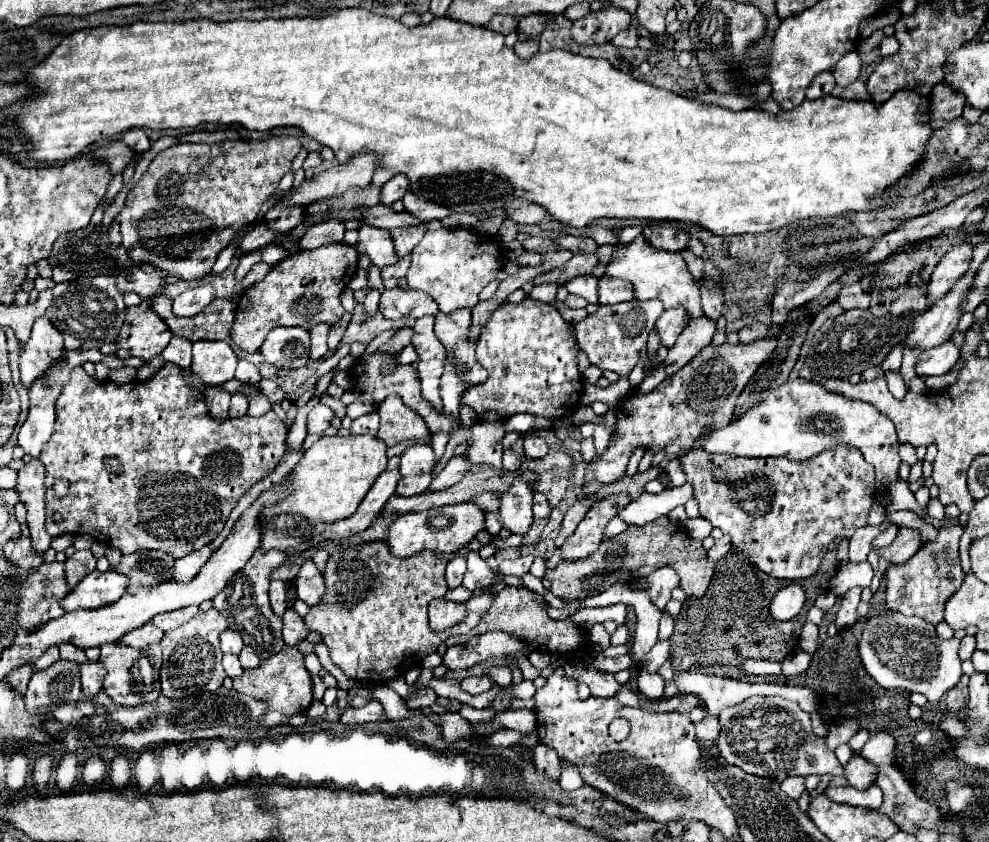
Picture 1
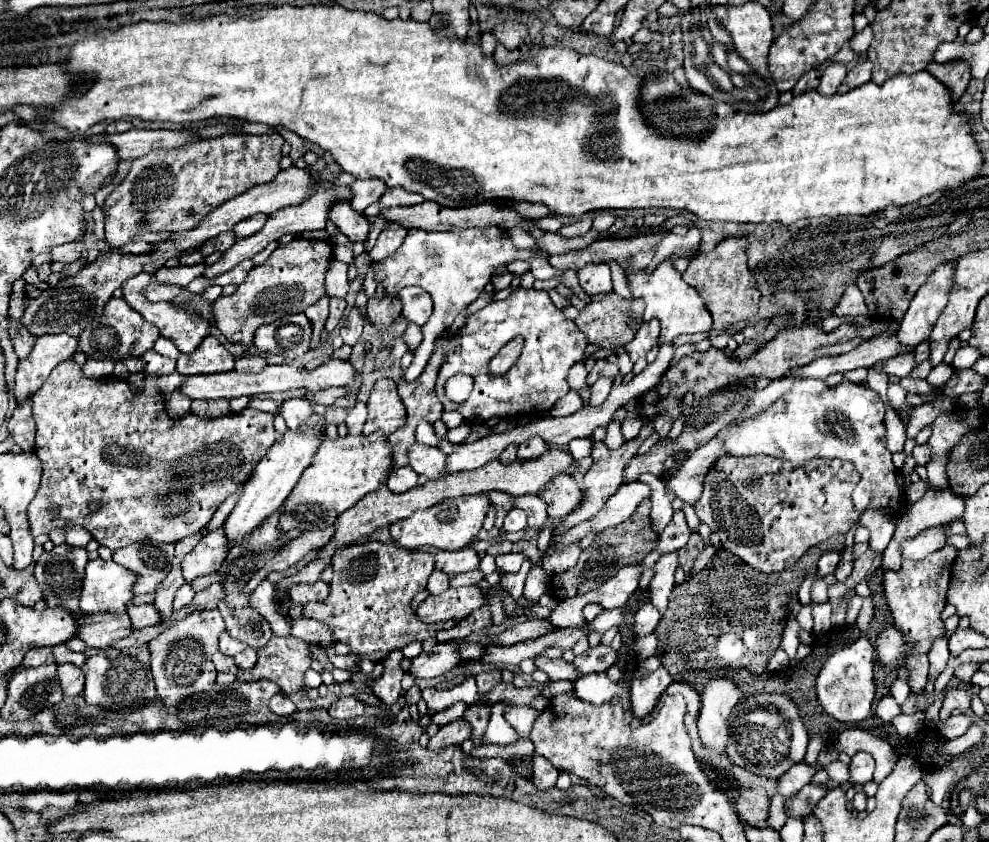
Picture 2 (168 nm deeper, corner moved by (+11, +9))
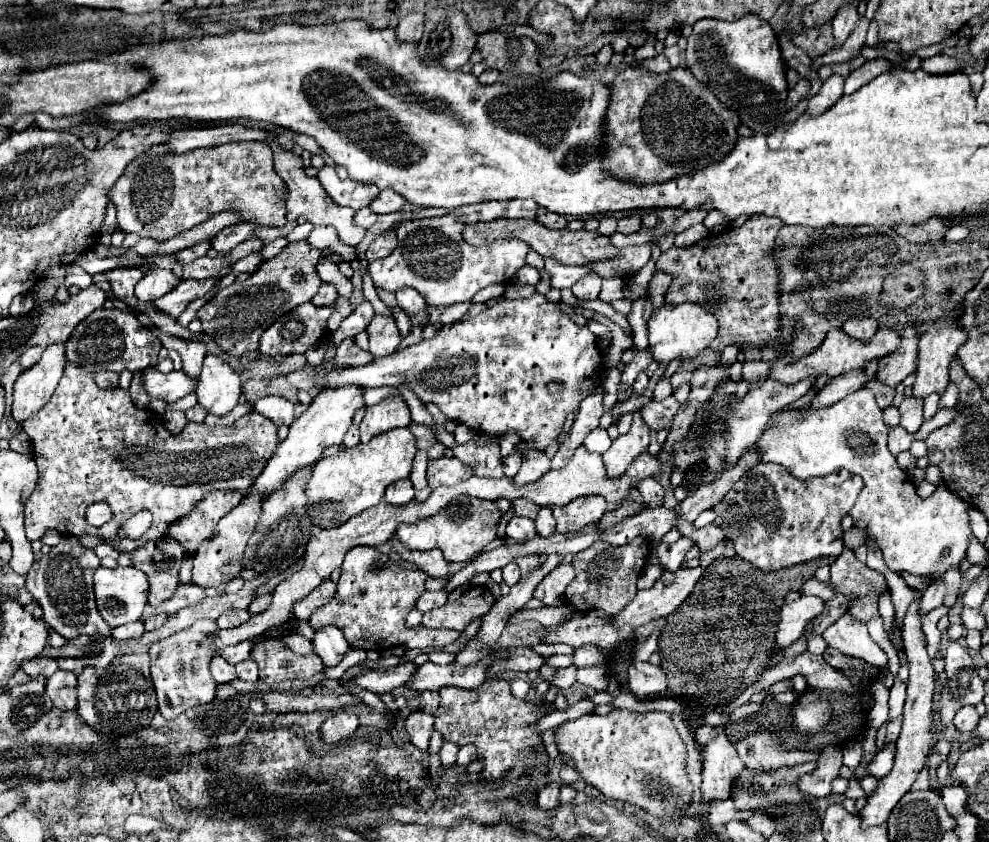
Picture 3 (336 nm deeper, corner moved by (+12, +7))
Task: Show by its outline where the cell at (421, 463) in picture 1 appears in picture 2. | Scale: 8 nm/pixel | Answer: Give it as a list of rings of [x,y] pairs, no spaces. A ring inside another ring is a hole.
[[[416,442],[408,452],[408,460],[412,470],[420,476],[426,476],[428,480],[440,480],[446,474],[446,454],[440,448],[422,446]]]

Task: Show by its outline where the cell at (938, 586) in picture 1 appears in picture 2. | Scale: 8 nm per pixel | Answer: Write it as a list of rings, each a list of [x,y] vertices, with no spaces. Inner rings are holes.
[[[944,546],[942,550],[926,556],[924,560],[918,560],[916,564],[904,562],[904,566],[898,572],[892,572],[892,570],[884,572],[886,600],[894,616],[894,622],[906,642],[906,654],[908,654],[906,668],[910,674],[908,684],[916,698],[920,698],[928,682],[928,650],[932,648],[932,642],[936,638],[946,634],[940,612],[946,606],[946,590],[950,584],[950,574],[952,574],[956,556],[958,556],[958,550],[954,546]]]

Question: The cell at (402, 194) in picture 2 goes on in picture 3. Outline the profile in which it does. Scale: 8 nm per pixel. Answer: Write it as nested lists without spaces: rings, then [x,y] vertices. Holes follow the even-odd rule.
[[[387,188],[387,190],[381,190],[381,192],[379,192],[379,196],[369,204],[369,208],[371,208],[375,214],[389,214],[389,212],[399,212],[405,202],[407,202],[407,200],[403,200],[403,196],[399,196],[397,192],[391,192],[391,190]]]

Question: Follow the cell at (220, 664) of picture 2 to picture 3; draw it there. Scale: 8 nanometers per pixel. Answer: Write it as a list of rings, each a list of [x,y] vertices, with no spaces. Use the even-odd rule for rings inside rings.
[[[215,656],[215,658],[211,660],[211,674],[213,674],[213,678],[215,678],[217,684],[231,682],[231,680],[237,678],[237,676],[235,676],[235,666],[227,664],[221,656]]]

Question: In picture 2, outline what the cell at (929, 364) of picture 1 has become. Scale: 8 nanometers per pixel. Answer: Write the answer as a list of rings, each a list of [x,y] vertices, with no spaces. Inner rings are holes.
[[[898,354],[898,356],[892,356],[880,364],[874,364],[872,366],[876,372],[882,372],[886,376],[898,376],[898,378],[904,378],[912,372],[914,368],[914,354]]]

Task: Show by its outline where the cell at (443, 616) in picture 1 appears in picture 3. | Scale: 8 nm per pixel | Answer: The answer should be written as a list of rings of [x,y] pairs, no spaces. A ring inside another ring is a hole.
[[[487,586],[469,588],[461,598],[425,612],[421,624],[427,628],[453,628],[463,632],[473,618],[485,616],[491,610],[493,602],[495,598]]]

